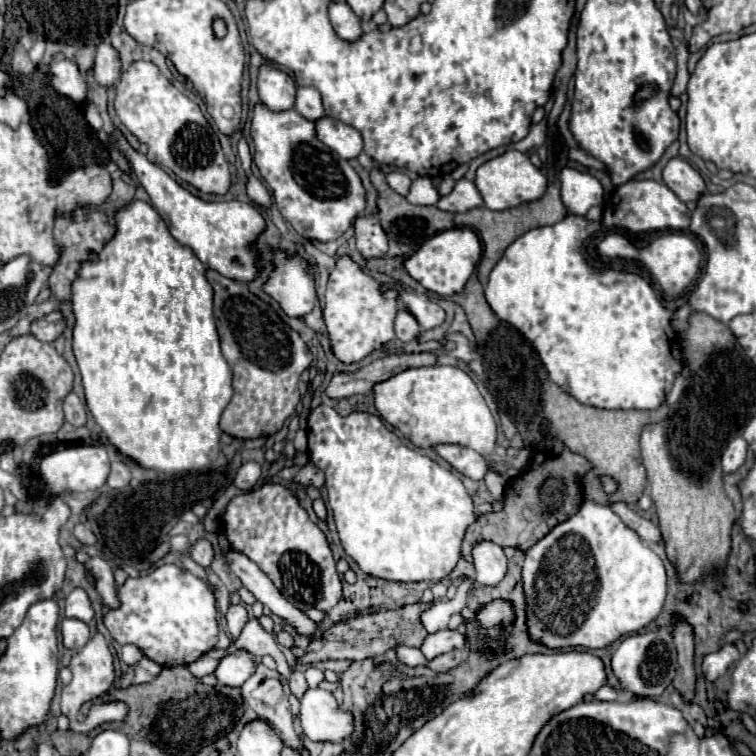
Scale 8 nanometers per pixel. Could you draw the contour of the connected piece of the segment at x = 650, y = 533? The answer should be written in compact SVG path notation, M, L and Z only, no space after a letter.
M614 502L614 504L610 504L610 508L612 508L614 514L618 514L618 516L622 518L622 522L624 522L630 530L634 530L642 540L646 540L646 542L660 542L660 530L658 530L658 526L656 526L654 522L650 522L650 520L638 516L632 508L628 508L628 504L624 504L624 502Z

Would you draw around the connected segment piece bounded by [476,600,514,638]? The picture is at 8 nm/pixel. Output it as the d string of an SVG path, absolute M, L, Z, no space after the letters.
M494 600L494 602L490 602L486 608L482 608L478 612L476 620L486 626L486 634L490 634L492 638L498 638L500 626L510 624L514 620L514 612L512 612L512 606L508 602Z

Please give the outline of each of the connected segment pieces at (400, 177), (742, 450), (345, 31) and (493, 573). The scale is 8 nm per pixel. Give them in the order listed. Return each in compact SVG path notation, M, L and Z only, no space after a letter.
M402 172L388 174L388 184L390 184L392 190L396 190L402 196L406 196L408 190L410 190L410 178L406 174L402 174Z
M742 436L734 438L728 444L726 452L722 454L722 470L724 470L724 474L732 474L732 472L740 470L744 466L744 462L746 462L746 454L748 454L746 440Z
M330 2L328 6L328 18L334 26L334 32L344 38L344 40L358 40L360 34L362 34L362 28L360 28L360 20L358 16L350 10L350 6L342 4L342 2Z
M480 542L472 550L474 556L474 568L476 568L476 580L484 586L496 586L506 576L506 554L502 546L494 542Z

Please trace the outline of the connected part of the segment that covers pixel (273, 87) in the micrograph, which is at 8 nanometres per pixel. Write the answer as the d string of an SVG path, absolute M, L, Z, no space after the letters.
M266 62L258 72L258 94L270 110L282 112L294 106L296 84L284 70Z

